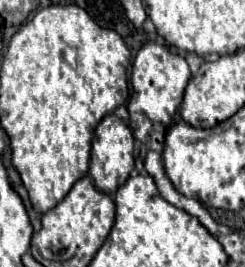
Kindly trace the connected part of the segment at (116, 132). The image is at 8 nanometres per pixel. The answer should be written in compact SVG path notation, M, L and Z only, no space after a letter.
M106 115L96 127L96 135L92 141L92 157L90 157L90 175L94 179L96 189L106 195L112 195L118 187L124 185L130 171L134 169L134 137L130 127L116 115Z

